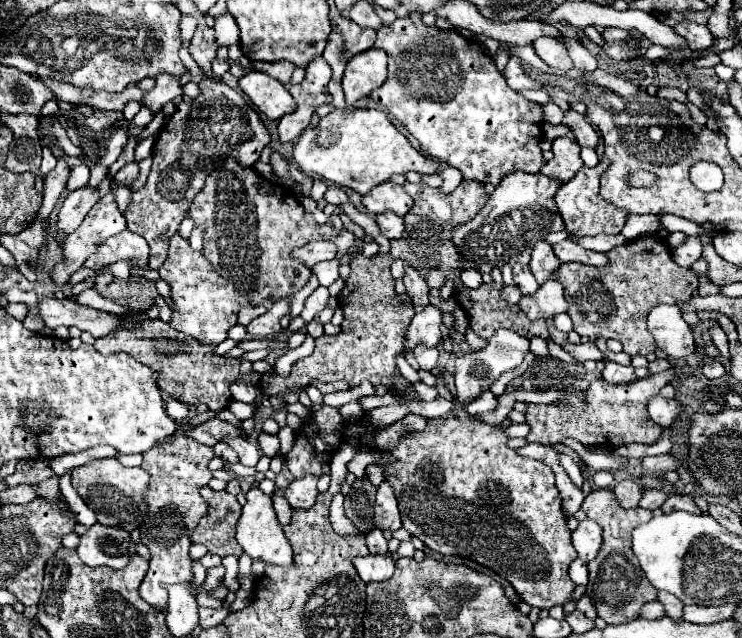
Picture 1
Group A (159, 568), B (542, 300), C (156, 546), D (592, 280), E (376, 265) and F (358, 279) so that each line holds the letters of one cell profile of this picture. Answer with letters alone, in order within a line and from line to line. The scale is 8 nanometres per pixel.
A C
B
D
E F

